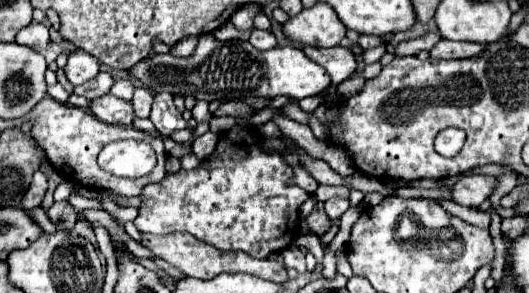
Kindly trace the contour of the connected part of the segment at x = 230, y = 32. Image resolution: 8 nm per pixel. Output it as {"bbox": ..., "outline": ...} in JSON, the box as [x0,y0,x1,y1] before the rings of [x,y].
{"bbox":[213,22,251,41],"outline":[[[228,22],[228,24],[226,23],[224,26],[215,30],[213,33],[214,36],[220,41],[231,41],[232,39],[248,41],[251,30],[245,32],[238,31],[231,22]]]}

